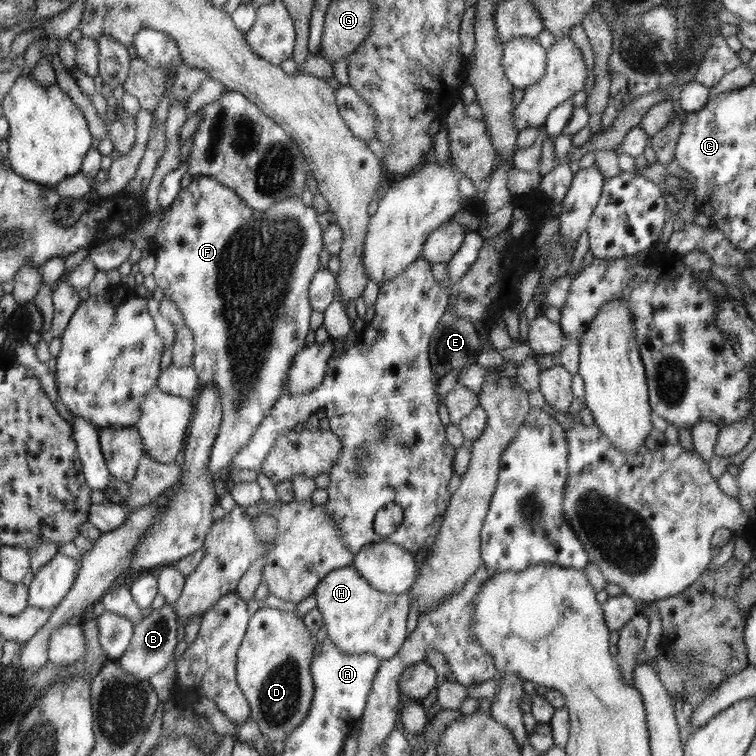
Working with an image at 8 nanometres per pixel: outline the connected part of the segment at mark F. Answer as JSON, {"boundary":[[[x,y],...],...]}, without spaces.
{"boundary":[[[197,175],[191,183],[182,189],[173,201],[163,212],[160,218],[156,235],[152,238],[151,251],[156,257],[156,266],[151,274],[157,288],[164,291],[164,297],[174,300],[180,308],[182,315],[186,318],[186,327],[193,332],[196,340],[196,352],[193,354],[192,366],[196,370],[199,382],[204,385],[214,385],[221,393],[221,401],[224,403],[224,416],[220,427],[217,441],[214,442],[212,454],[210,456],[210,474],[216,474],[218,470],[232,466],[233,458],[253,440],[254,434],[260,428],[264,418],[268,416],[269,410],[273,408],[277,400],[284,394],[286,382],[288,382],[289,372],[297,355],[306,349],[304,338],[310,332],[310,314],[313,306],[309,300],[309,288],[314,276],[319,272],[320,252],[322,252],[322,222],[314,207],[305,206],[300,196],[291,196],[282,202],[273,204],[268,210],[254,210],[245,204],[245,201],[223,183],[209,176]]]}

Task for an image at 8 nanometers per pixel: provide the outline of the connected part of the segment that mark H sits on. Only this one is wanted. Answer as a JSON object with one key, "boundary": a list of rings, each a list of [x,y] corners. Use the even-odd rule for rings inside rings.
{"boundary":[[[346,566],[342,569],[330,573],[325,580],[317,586],[315,596],[318,610],[322,613],[323,637],[329,638],[336,643],[345,654],[374,654],[382,661],[396,657],[401,650],[401,646],[408,638],[406,629],[406,620],[410,614],[411,598],[409,593],[404,594],[384,594],[376,590],[366,579],[362,578],[361,572],[352,566]]]}

